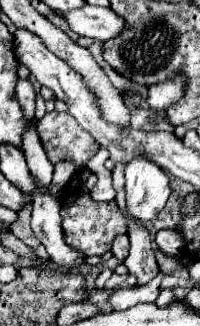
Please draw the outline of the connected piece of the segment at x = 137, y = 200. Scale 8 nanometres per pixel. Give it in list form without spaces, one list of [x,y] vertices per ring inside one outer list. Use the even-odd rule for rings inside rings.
[[[143,153],[135,155],[125,167],[125,191],[129,213],[143,223],[155,219],[171,195],[167,173]]]

